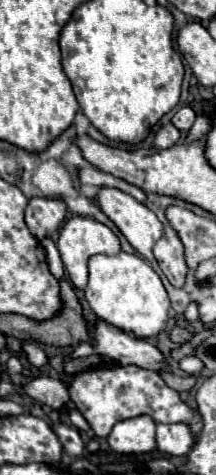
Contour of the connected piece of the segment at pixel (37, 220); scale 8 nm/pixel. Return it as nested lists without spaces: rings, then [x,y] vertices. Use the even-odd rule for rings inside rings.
[[[31,198],[25,210],[25,222],[37,240],[51,236],[65,216],[67,204],[61,198]]]

